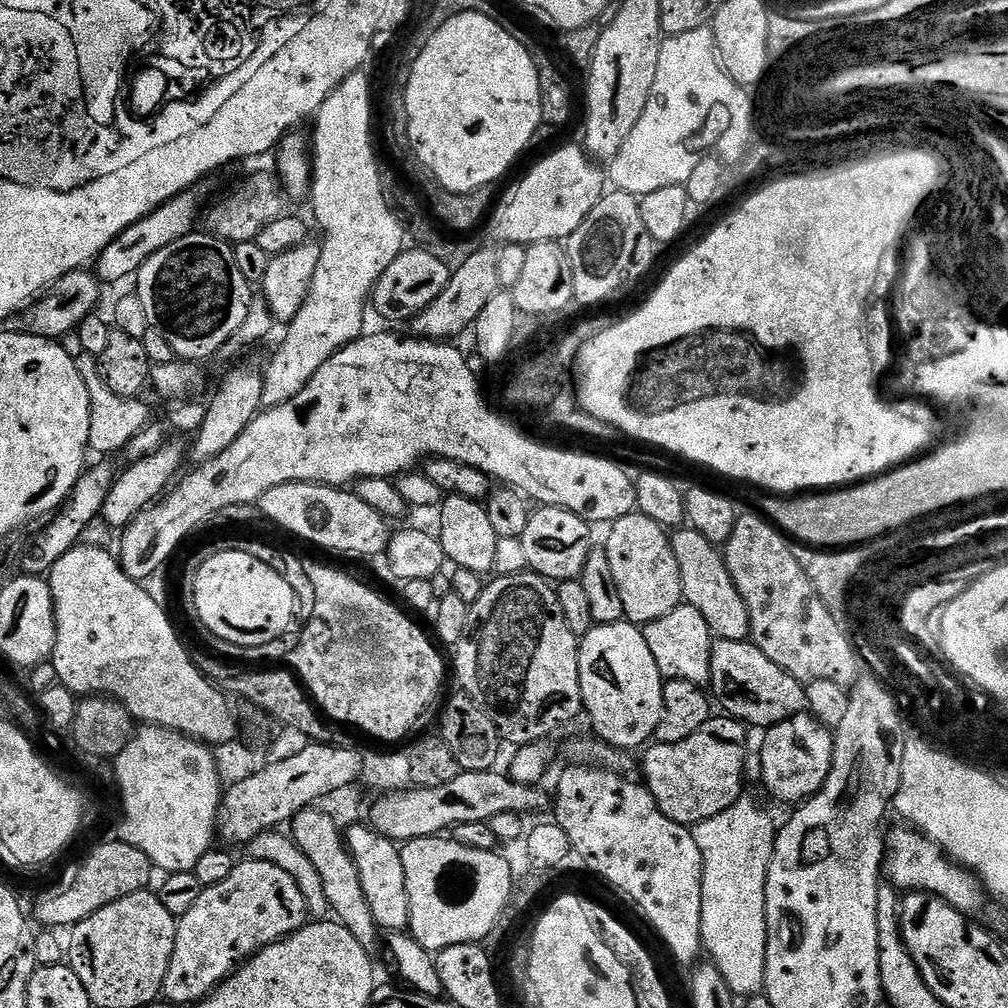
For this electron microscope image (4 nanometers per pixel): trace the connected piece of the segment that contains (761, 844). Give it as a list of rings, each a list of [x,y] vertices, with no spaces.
[[[748,794],[741,795],[739,800],[734,802],[722,814],[714,814],[714,818],[706,818],[706,822],[695,825],[692,828],[692,837],[698,842],[698,850],[702,850],[702,926],[700,927],[700,942],[703,951],[710,957],[710,961],[721,971],[726,980],[726,985],[730,988],[736,998],[742,996],[756,996],[764,992],[766,982],[766,946],[768,945],[768,927],[766,926],[766,878],[772,865],[772,855],[776,845],[777,825],[772,825],[772,820],[748,797]]]

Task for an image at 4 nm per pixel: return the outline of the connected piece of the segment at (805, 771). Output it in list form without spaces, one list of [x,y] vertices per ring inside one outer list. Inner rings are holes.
[[[801,714],[791,716],[786,722],[775,724],[773,728],[763,733],[764,745],[760,748],[760,776],[768,787],[768,792],[776,800],[785,800],[791,806],[799,805],[801,802],[814,795],[826,782],[826,778],[832,769],[832,742],[833,733],[821,724],[812,714]]]

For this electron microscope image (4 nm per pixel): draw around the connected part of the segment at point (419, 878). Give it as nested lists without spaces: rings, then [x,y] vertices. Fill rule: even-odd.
[[[443,835],[409,840],[400,848],[402,870],[406,870],[406,894],[410,898],[410,935],[427,952],[435,954],[450,946],[475,944],[494,930],[499,916],[510,902],[514,881],[511,866],[500,855],[499,851],[487,852],[462,846],[455,838]]]

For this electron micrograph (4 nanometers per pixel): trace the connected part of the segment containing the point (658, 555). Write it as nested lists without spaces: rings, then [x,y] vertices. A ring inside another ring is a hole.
[[[634,511],[615,520],[607,532],[608,541],[603,541],[602,547],[606,558],[610,558],[614,583],[622,598],[624,620],[643,626],[670,614],[670,610],[683,601],[684,591],[678,558],[674,558],[672,542],[665,527],[646,514]]]

